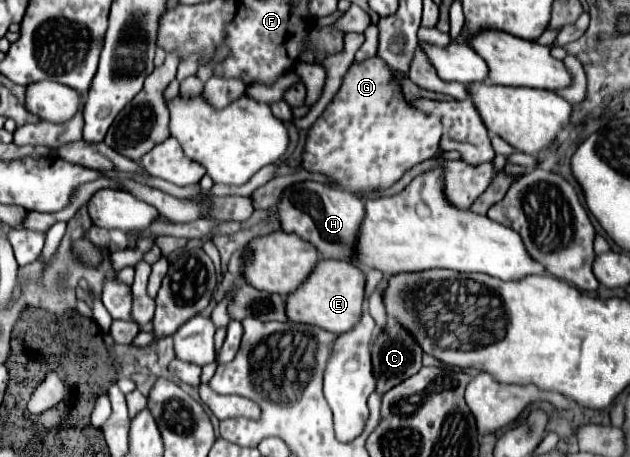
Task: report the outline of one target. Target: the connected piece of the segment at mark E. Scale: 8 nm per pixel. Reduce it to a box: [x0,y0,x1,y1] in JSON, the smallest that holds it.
[286,259,364,333]

